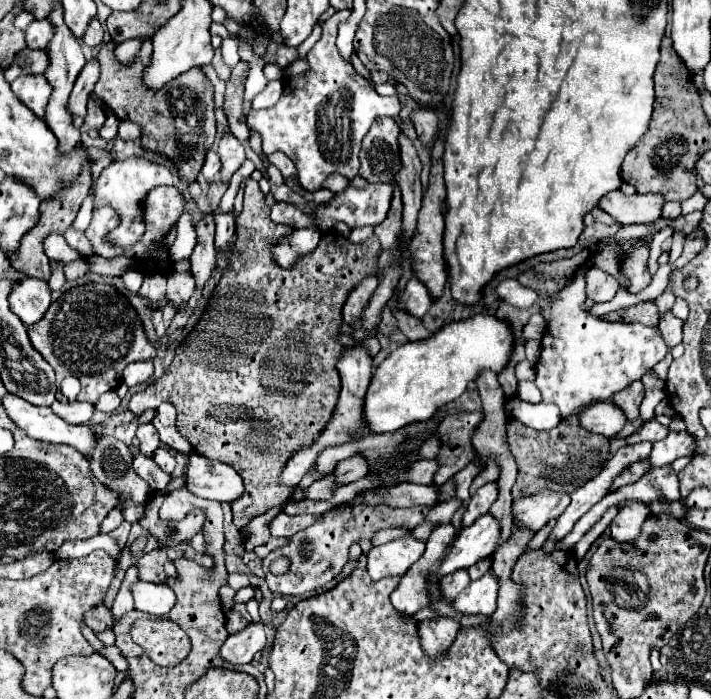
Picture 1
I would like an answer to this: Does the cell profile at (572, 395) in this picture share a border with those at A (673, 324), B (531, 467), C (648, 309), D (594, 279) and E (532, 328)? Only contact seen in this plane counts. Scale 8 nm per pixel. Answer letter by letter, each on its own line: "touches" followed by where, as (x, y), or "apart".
A: touches (663, 337)
B: touches (571, 415)
C: touches (630, 322)
D: touches (585, 282)
E: touches (546, 325)

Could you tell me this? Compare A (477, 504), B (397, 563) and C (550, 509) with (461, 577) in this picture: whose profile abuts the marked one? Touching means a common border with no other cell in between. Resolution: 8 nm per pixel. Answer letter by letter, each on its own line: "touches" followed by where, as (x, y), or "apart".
A: apart
B: apart
C: apart

